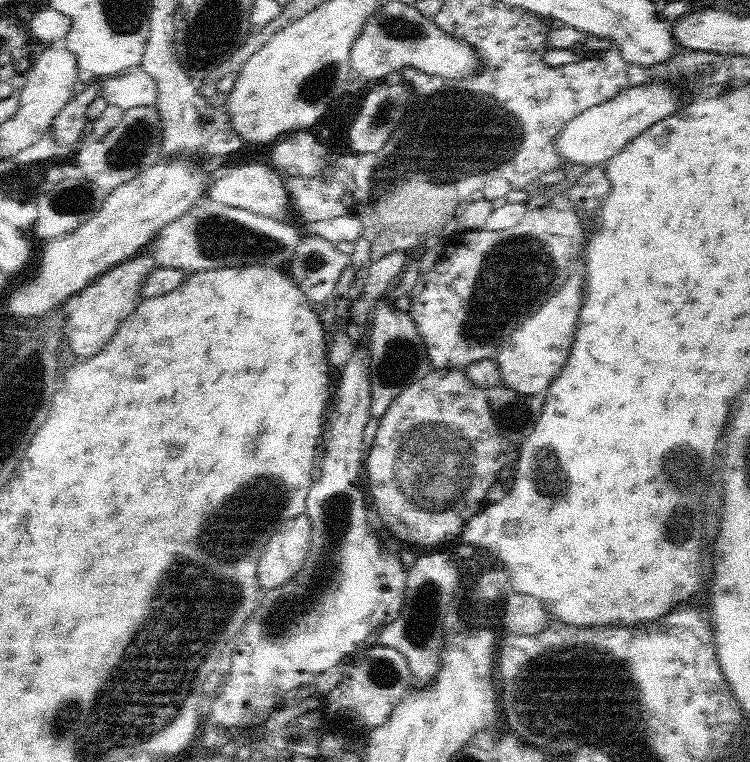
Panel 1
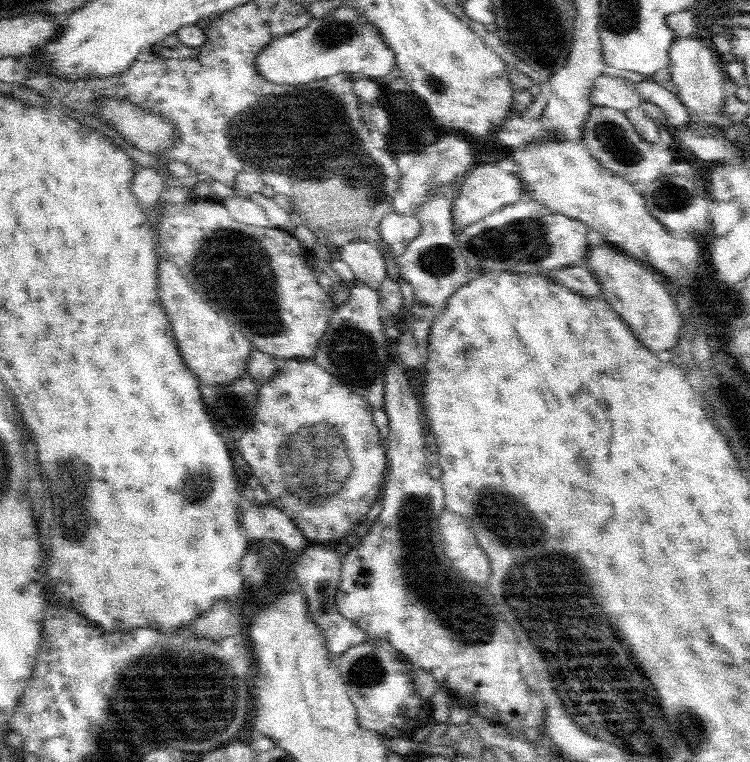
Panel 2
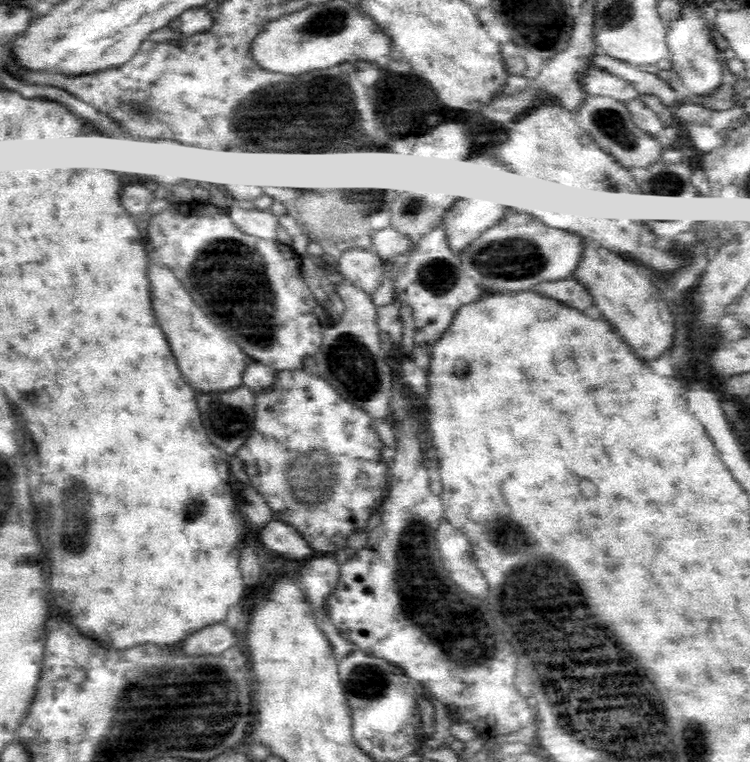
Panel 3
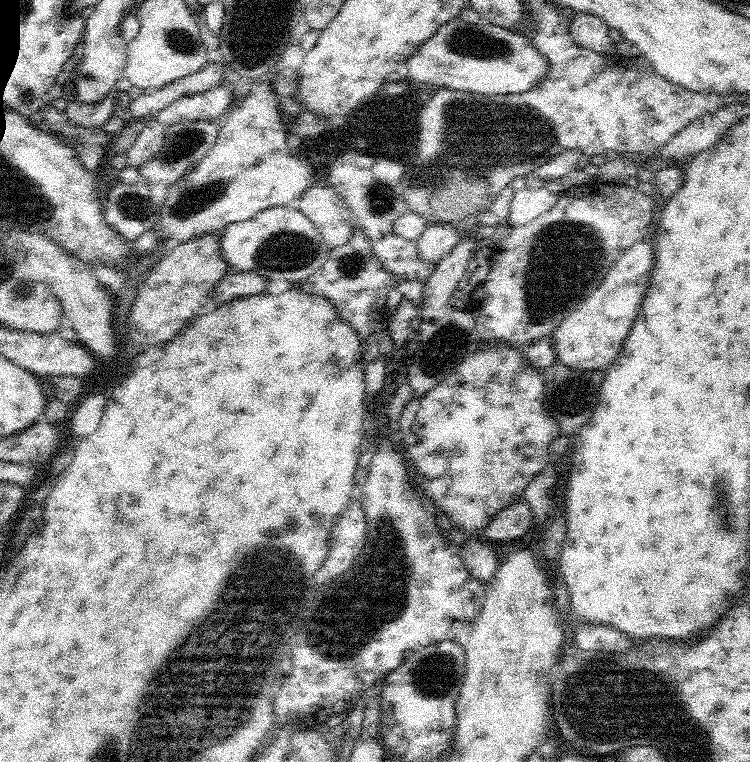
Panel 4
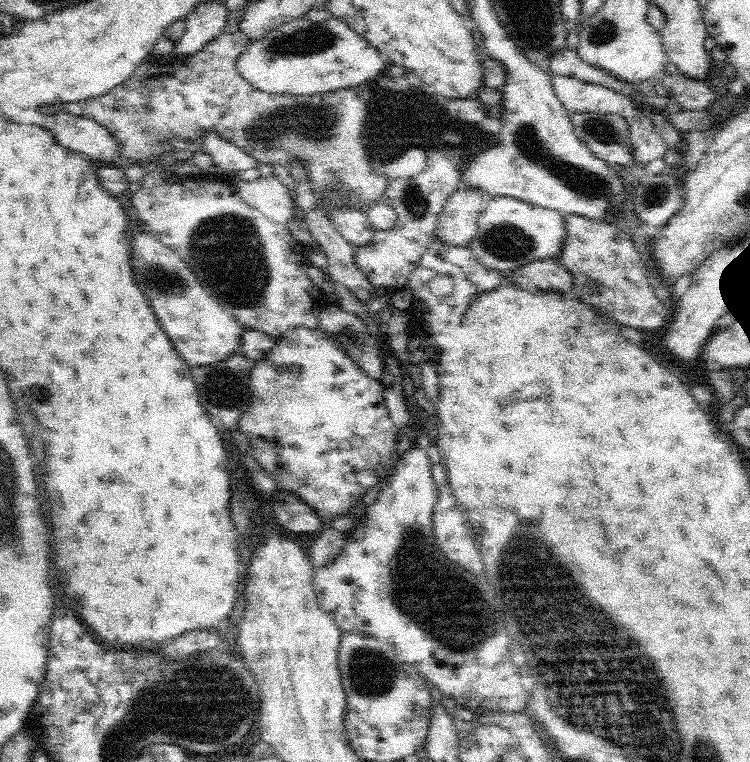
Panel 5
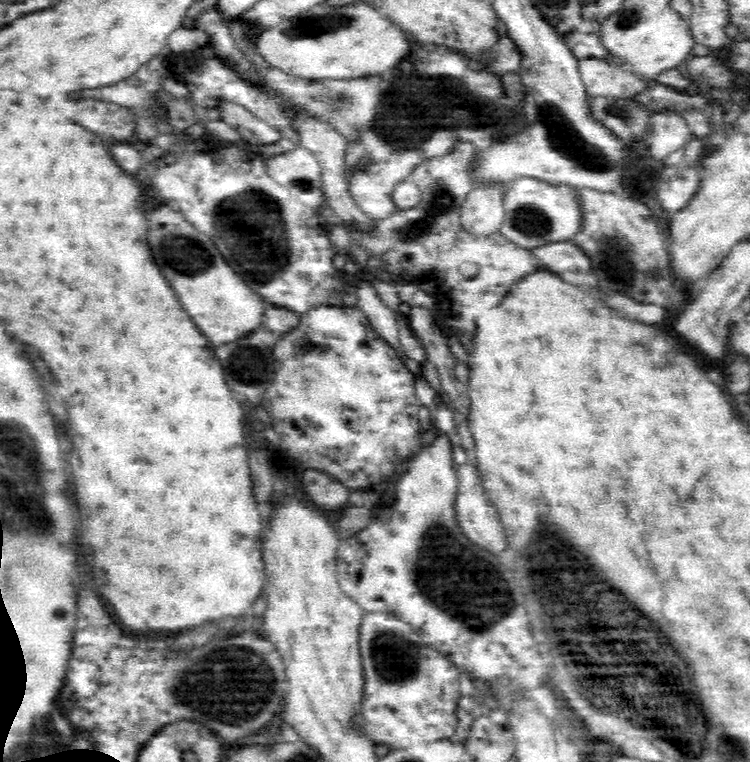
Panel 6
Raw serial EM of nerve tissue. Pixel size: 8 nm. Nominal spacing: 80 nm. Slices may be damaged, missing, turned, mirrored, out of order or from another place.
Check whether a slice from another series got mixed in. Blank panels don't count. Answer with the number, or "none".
none

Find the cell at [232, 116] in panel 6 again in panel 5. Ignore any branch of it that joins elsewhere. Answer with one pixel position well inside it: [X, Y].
[224, 155]

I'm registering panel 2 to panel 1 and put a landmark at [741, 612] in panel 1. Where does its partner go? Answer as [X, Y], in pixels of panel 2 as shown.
[8, 612]

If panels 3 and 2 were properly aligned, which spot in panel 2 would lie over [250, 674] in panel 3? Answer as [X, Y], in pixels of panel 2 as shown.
[250, 667]

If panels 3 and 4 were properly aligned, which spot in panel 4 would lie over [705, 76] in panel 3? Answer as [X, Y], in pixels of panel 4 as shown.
[86, 97]

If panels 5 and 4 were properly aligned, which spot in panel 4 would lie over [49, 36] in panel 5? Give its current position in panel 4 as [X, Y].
[740, 33]

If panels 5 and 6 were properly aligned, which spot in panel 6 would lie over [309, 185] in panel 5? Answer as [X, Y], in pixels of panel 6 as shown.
[335, 167]

